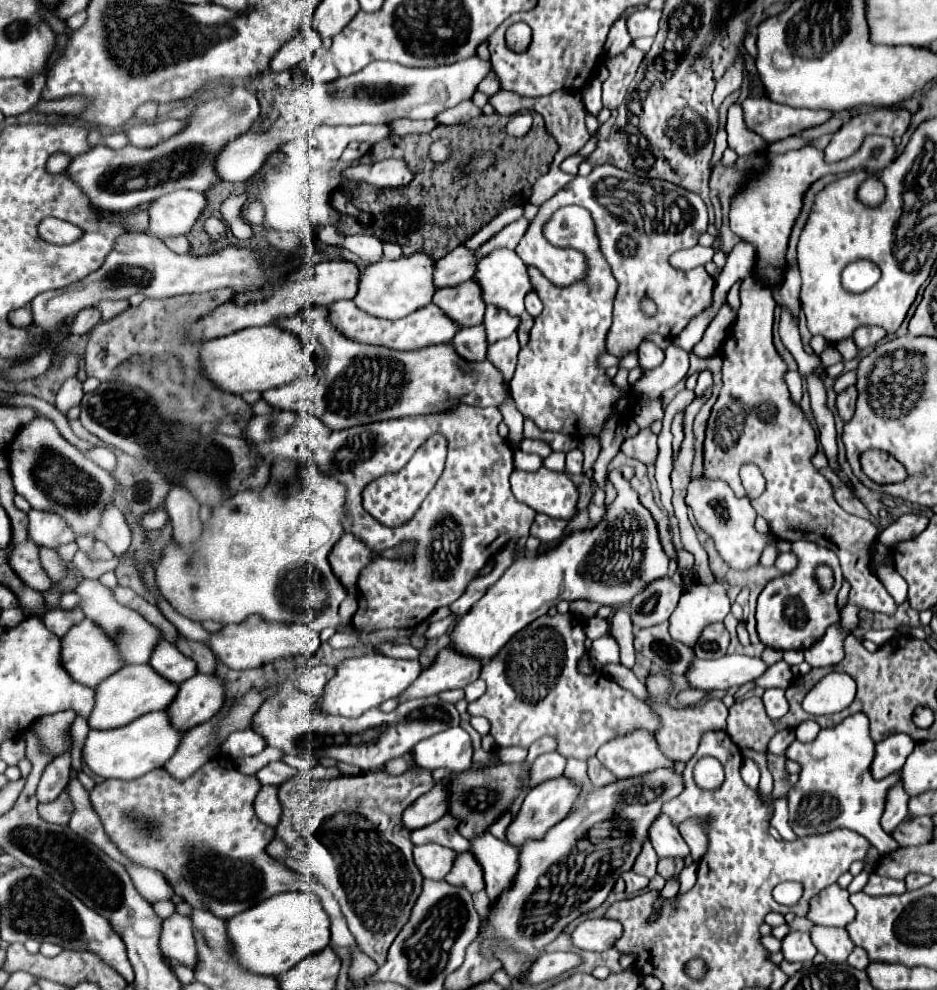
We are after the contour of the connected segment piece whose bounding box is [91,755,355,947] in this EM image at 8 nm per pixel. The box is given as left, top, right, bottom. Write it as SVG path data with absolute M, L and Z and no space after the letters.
M213 757L207 761L195 777L189 777L187 781L175 781L169 777L165 769L155 769L139 779L133 781L119 781L119 779L107 779L101 785L95 785L91 791L91 805L101 817L101 823L105 827L105 833L109 839L125 853L129 859L133 859L139 865L153 867L165 875L169 885L179 893L191 907L209 909L213 901L223 903L223 919L231 919L233 915L259 905L261 901L285 893L285 891L307 891L319 895L319 899L327 905L325 909L329 913L329 929L331 929L331 943L335 947L349 947L355 943L355 937L349 933L343 913L339 911L339 905L335 897L331 899L327 889L319 885L313 877L303 877L301 873L285 867L283 863L275 861L267 855L265 847L273 841L275 829L263 823L253 809L255 795L259 791L261 783L255 775L243 775L235 769L233 759L229 757Z

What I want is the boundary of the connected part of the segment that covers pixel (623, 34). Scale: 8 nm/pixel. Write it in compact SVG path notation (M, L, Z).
M619 19L619 21L615 21L613 27L609 29L609 35L607 35L607 41L605 41L607 53L601 55L601 61L623 53L629 45L631 45L631 37L629 37L629 33L627 33L627 29L625 29L625 19Z

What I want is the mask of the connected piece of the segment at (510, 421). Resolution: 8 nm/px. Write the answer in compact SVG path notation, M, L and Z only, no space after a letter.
M507 391L507 399L499 405L499 411L503 415L503 421L509 425L509 439L511 443L517 443L523 439L523 415L517 411L515 401L511 393Z

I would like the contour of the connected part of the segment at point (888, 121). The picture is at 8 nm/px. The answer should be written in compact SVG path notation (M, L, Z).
M905 107L857 113L849 117L849 121L845 121L831 137L829 145L825 147L825 161L835 163L845 157L851 157L863 143L863 137L871 133L885 137L901 137L909 127L909 119L911 113Z

